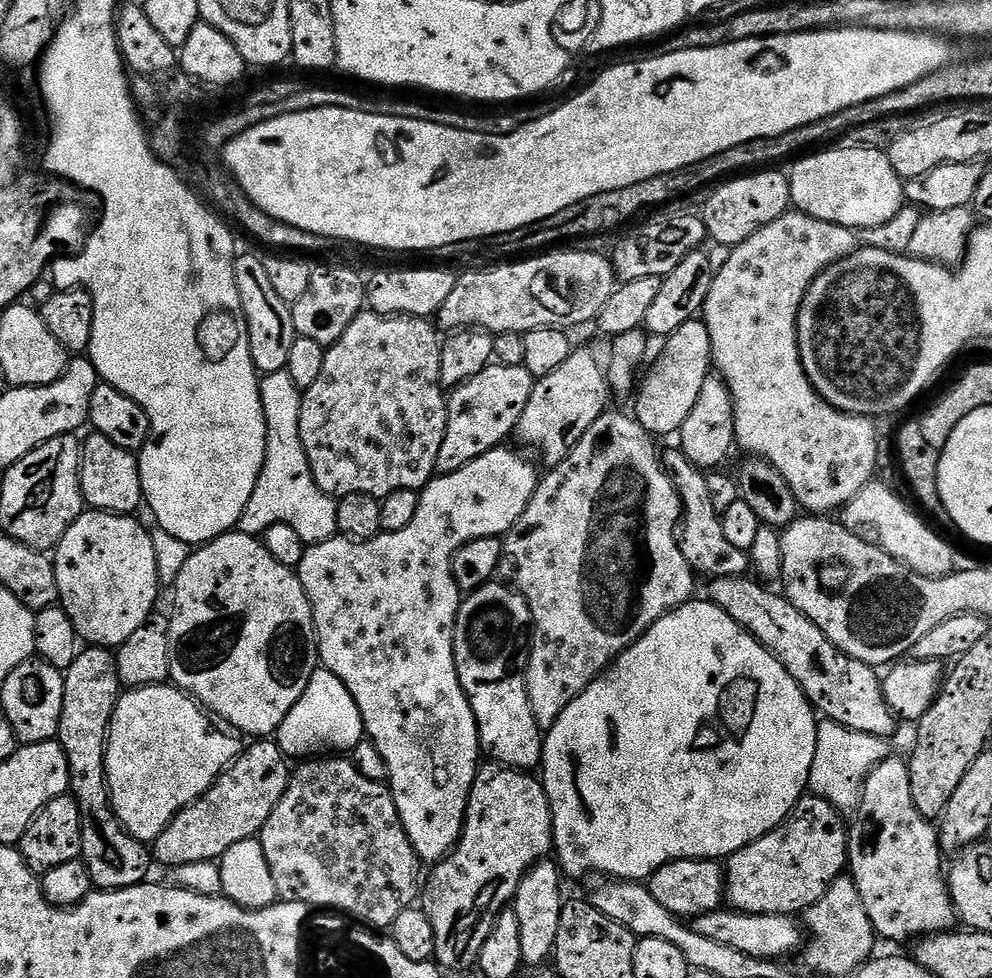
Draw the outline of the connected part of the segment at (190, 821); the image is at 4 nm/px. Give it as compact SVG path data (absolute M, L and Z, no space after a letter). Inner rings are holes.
M260 738L243 749L236 758L236 763L227 768L214 782L212 789L201 800L195 800L189 808L184 808L172 820L166 830L154 841L154 860L157 865L165 864L168 868L184 868L187 864L200 864L203 860L219 861L221 856L234 846L234 842L242 842L259 837L262 826L274 814L274 806L286 794L290 779L289 757L285 756L280 745L268 738Z

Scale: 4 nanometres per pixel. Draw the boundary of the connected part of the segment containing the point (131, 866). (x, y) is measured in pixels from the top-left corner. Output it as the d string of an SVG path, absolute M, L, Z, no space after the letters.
M88 646L74 658L74 666L64 672L64 702L60 719L59 741L64 748L70 766L70 795L78 802L82 814L82 850L80 855L84 865L90 870L90 878L97 889L113 892L119 888L129 888L145 883L149 879L148 871L154 868L149 845L136 840L120 825L120 819L112 808L112 796L108 792L106 774L106 750L108 749L108 727L112 725L112 715L116 703L122 695L122 685L115 655L109 649Z

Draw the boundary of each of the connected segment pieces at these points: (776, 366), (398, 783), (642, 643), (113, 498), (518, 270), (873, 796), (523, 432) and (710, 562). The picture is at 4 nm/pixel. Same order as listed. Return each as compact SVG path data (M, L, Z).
M786 211L782 214L782 218L774 218L774 222L770 222L770 226L762 226L762 230L758 230L758 234L750 234L750 238L746 238L746 242L737 244L735 248L727 253L728 261L721 268L719 265L715 269L712 285L710 286L710 294L706 298L702 313L702 321L709 328L710 342L712 343L712 363L715 371L728 383L728 388L732 392L736 442L739 451L748 452L744 454L747 454L749 457L770 462L770 466L774 466L774 470L778 470L778 474L782 474L782 478L786 478L796 503L808 514L839 513L844 505L850 503L867 484L873 483L876 475L879 442L875 434L873 421L867 416L851 416L845 412L840 412L834 406L830 406L825 402L818 394L818 390L814 390L814 386L802 366L802 358L798 350L798 330L796 329L800 307L806 298L806 290L814 282L814 278L818 278L821 270L827 268L829 264L838 262L855 252L857 247L858 236L853 229L843 228L842 225L834 222L822 222L818 218L807 216L804 212Z
M501 446L474 458L474 462L466 462L462 470L454 470L447 474L437 475L420 492L420 505L418 514L414 514L410 526L405 526L403 530L393 532L381 532L372 540L358 540L351 538L333 538L305 547L304 557L300 560L298 575L302 586L306 590L306 598L312 607L312 617L316 627L316 641L320 651L320 662L322 667L334 673L340 681L350 690L358 710L362 714L362 722L367 739L371 740L374 746L378 746L378 752L382 758L386 758L386 770L388 771L387 786L392 792L394 805L398 810L402 826L405 828L406 838L412 844L416 852L417 861L428 864L439 865L452 852L460 842L460 835L464 833L464 819L468 814L468 795L476 781L476 773L482 767L482 749L480 747L480 735L476 725L476 715L462 690L462 682L458 678L458 670L454 662L454 626L458 618L458 610L462 593L458 582L454 582L452 573L452 559L462 546L466 546L472 540L494 536L503 537L522 518L530 498L536 492L538 483L538 472L536 468L520 452L515 452L509 446Z
M693 598L687 604L683 604L681 608L675 608L672 612L666 613L662 618L658 618L658 622L654 622L654 626L650 626L650 630L646 630L646 634L642 634L642 638L635 640L623 654L617 656L595 682L586 686L586 690L582 690L582 694L578 694L578 698L574 698L574 702L570 702L570 706L566 706L566 710L562 710L558 722L554 722L554 726L547 729L544 737L544 758L542 761L544 776L542 775L542 783L548 795L548 805L552 811L554 856L562 869L563 875L565 877L573 876L574 879L580 880L583 876L590 875L591 872L605 872L608 875L605 877L608 878L644 882L672 860L719 861L721 858L733 856L750 842L770 834L770 830L777 828L792 813L796 803L809 791L810 766L814 766L814 750L818 746L817 723L818 713L816 709L812 707L812 704L806 698L806 694L798 686L798 682L794 682L794 678L790 678L786 666L782 666L782 662L778 662L778 658L774 658L774 654L770 654L770 650L761 646L741 624L734 622L734 618L730 618L730 614L718 610L718 606L711 604L707 598L700 598L700 600L699 598Z
M95 431L89 436L88 441L86 439L83 441L80 453L80 485L82 486L85 505L98 512L135 513L137 511L135 508L144 504L144 491L140 481L140 461L137 453L122 450L122 446L114 446L114 442L110 442L110 438L106 438Z
M552 250L547 254L536 254L531 258L520 258L515 262L500 262L495 266L488 266L492 268L484 268L481 272L468 272L457 275L456 285L454 290L450 290L450 295L447 296L446 302L442 302L440 311L438 313L438 324L445 333L451 334L461 330L483 330L493 334L498 332L518 332L526 333L530 330L538 330L539 328L563 328L565 330L572 330L575 324L589 324L595 321L596 315L602 310L602 306L606 306L606 302L610 302L610 298L615 294L618 287L618 277L615 267L607 255L599 256L596 252L556 252L560 250Z
M896 754L889 755L870 773L864 783L862 802L854 813L854 819L856 825L851 825L848 834L848 868L877 937L881 941L914 942L925 936L936 936L939 932L953 931L957 927L958 917L948 892L946 860L944 864L940 834L937 825L918 814L918 806L914 806L907 759L899 760Z
M577 347L570 354L570 358L566 358L566 362L562 362L562 366L554 370L554 374L546 374L533 383L530 402L526 410L522 410L522 418L518 418L515 439L520 439L532 448L541 448L544 451L544 460L548 463L547 467L557 468L568 457L570 450L578 446L582 434L586 434L586 430L590 430L590 426L594 426L594 422L598 422L598 418L609 407L608 396L610 397L608 373L602 363L602 356L600 360L594 349Z
M679 447L672 449L662 456L665 472L672 478L672 485L680 495L682 509L682 527L678 532L682 558L692 567L693 573L704 575L704 578L734 578L748 576L750 572L749 553L738 550L726 538L720 521L721 509L716 508L716 496L712 493L712 484L707 480L705 469L694 466L686 458Z

